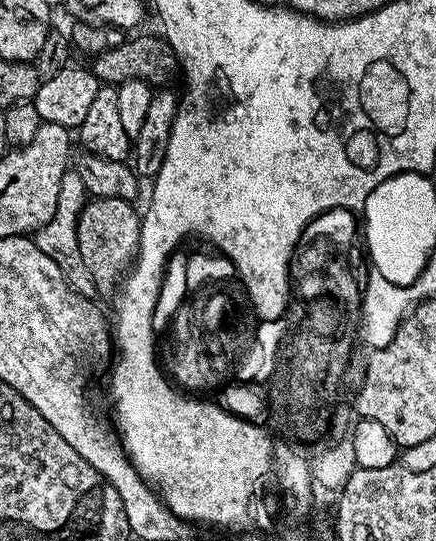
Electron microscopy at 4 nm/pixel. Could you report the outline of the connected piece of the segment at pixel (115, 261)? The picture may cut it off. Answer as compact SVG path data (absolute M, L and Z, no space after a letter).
M91 198L83 203L76 224L77 244L81 260L95 282L96 291L109 289L115 282L115 274L122 275L139 253L141 214L138 209L135 211L135 205L134 201L116 198Z

